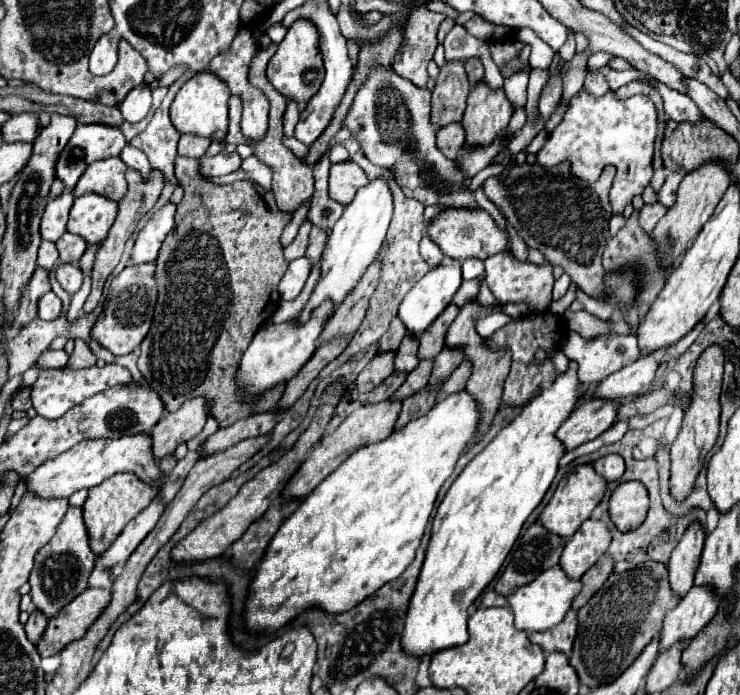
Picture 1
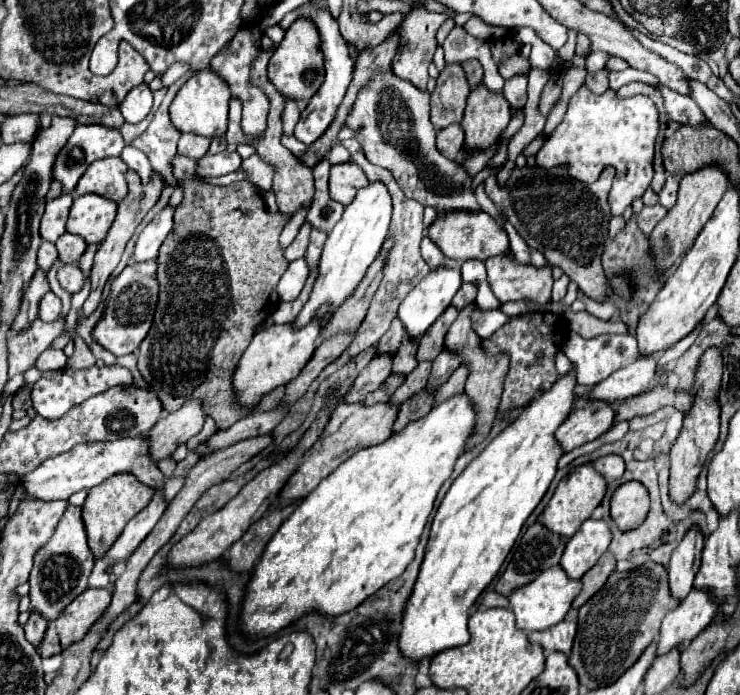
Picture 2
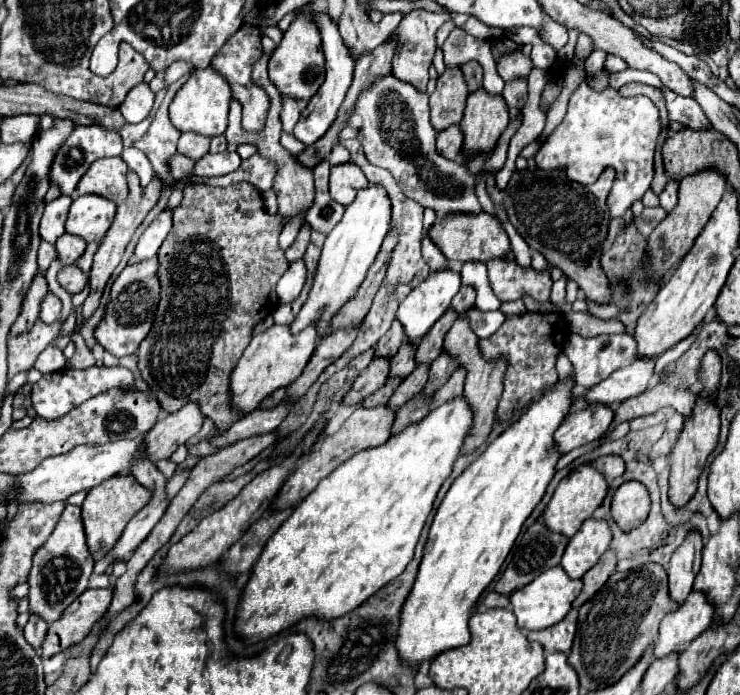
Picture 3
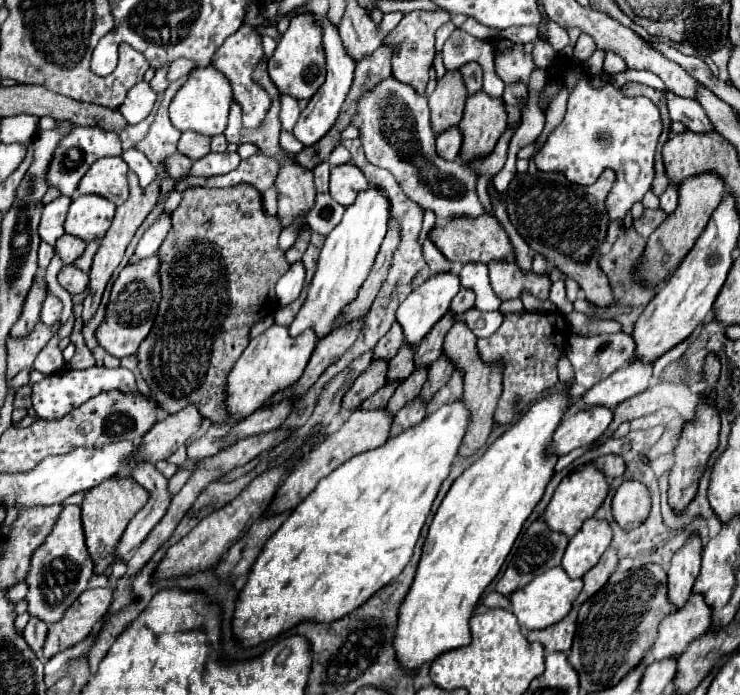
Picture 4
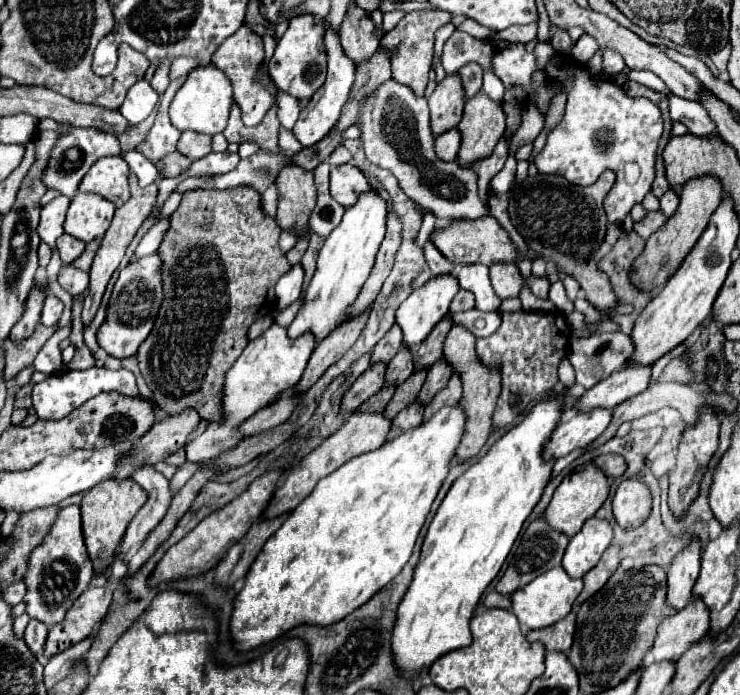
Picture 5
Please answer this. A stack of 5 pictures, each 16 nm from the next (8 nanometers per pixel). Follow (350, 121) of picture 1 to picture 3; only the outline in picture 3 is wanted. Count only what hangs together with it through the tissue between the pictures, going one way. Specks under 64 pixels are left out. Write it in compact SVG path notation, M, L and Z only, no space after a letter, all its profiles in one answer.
M390 74L360 94L350 126L358 130L358 140L362 142L368 162L390 170L402 192L420 206L432 208L438 218L454 214L478 216L484 212L474 192L476 176L472 176L462 162L450 162L436 150L436 132L430 124L426 94L420 94Z

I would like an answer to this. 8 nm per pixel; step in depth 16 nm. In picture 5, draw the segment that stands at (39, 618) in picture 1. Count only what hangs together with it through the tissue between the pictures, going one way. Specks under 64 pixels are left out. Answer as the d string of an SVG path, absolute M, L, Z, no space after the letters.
M30 620L26 634L24 634L24 642L28 644L28 648L32 650L34 656L38 656L44 650L44 640L48 636L48 626L38 622L38 620Z

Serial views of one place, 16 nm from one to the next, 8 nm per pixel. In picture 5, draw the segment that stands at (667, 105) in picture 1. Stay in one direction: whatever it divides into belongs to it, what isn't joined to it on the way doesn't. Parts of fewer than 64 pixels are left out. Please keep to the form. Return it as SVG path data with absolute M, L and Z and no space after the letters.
M668 96L670 102L670 116L676 122L682 122L688 126L688 130L700 138L714 138L718 136L716 124L712 124L712 118L708 112L704 112L704 106L700 102L682 100L678 96Z

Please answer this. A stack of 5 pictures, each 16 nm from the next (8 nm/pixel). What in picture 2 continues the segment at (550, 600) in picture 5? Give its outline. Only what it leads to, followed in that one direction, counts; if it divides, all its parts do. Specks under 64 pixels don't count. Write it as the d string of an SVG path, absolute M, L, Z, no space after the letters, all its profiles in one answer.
M560 566L548 568L548 572L542 572L534 582L526 584L524 588L518 588L508 596L512 612L516 614L516 626L526 632L552 628L566 616L566 612L572 606L572 600L580 594L580 590L582 590L582 582L568 578Z

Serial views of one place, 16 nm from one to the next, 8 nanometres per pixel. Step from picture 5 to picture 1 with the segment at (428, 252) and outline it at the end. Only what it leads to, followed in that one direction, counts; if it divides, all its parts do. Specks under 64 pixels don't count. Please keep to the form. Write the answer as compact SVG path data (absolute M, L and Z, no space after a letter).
M424 236L420 242L420 254L430 264L430 268L440 266L440 262L444 262L444 254L440 252L440 248L436 248L436 244L428 236Z

